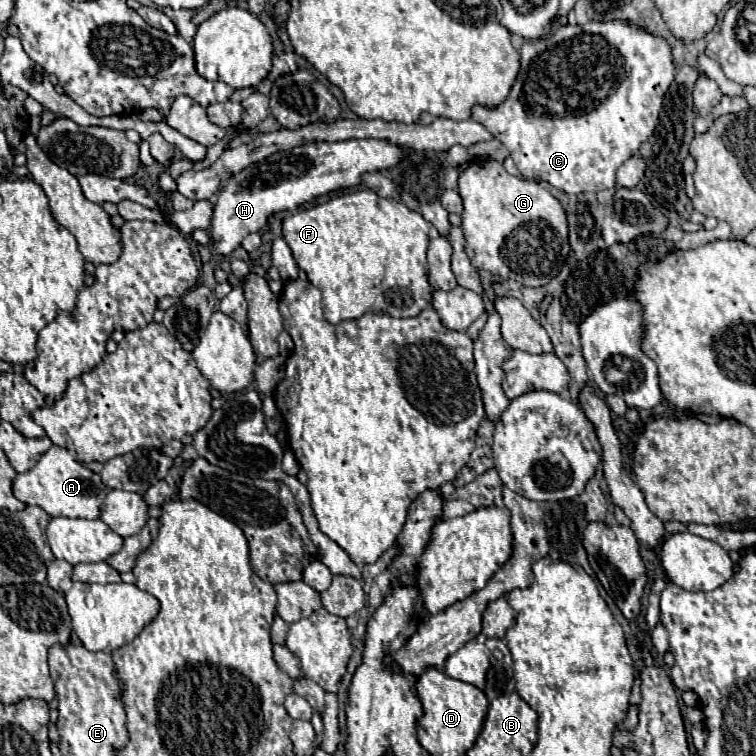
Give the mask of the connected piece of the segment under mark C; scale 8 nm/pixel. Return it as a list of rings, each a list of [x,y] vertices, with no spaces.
[[[620,20],[608,24],[588,22],[584,26],[566,24],[546,40],[524,42],[520,62],[522,68],[510,90],[510,98],[496,108],[474,106],[470,118],[480,122],[508,148],[524,178],[544,180],[566,194],[614,188],[616,170],[656,130],[664,94],[676,74],[668,42]]]

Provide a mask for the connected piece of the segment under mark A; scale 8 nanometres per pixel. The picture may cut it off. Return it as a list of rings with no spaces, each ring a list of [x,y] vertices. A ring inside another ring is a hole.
[[[52,446],[46,454],[42,454],[42,458],[32,470],[18,474],[12,490],[18,500],[30,506],[40,506],[50,516],[90,518],[90,520],[100,518],[100,506],[110,492],[110,488],[102,482],[100,474],[88,470],[82,462],[78,462],[76,452],[60,446]]]

